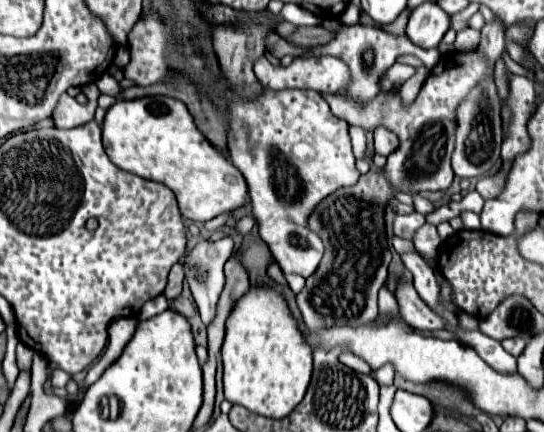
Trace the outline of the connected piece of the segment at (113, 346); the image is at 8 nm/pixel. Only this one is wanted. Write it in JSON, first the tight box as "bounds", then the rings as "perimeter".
{"bounds":[83,318,135,389],"perimeter":[[[119,318],[119,320],[111,322],[107,352],[89,368],[83,385],[85,389],[97,382],[97,378],[103,374],[103,370],[113,364],[113,360],[121,354],[123,346],[129,342],[133,332],[135,332],[135,318]]]}

